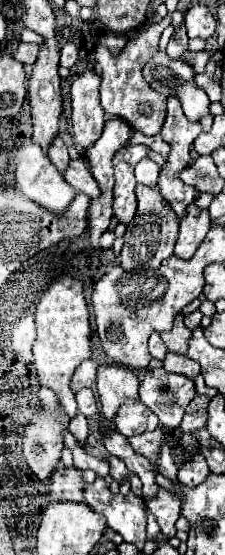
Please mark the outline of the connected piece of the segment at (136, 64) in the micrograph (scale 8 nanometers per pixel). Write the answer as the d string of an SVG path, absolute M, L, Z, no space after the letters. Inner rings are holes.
M171 16L163 18L159 24L149 26L139 36L131 38L127 46L113 56L105 46L97 46L95 62L101 74L101 106L109 116L117 116L125 120L135 132L143 132L147 136L155 136L161 132L165 114L167 114L167 96L155 92L141 76L143 62L147 62L159 50L161 32L171 24Z

